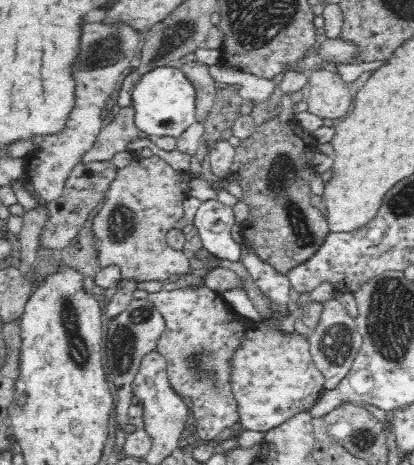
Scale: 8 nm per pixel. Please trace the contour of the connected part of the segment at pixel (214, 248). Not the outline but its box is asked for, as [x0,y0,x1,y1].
[195,200,240,262]

